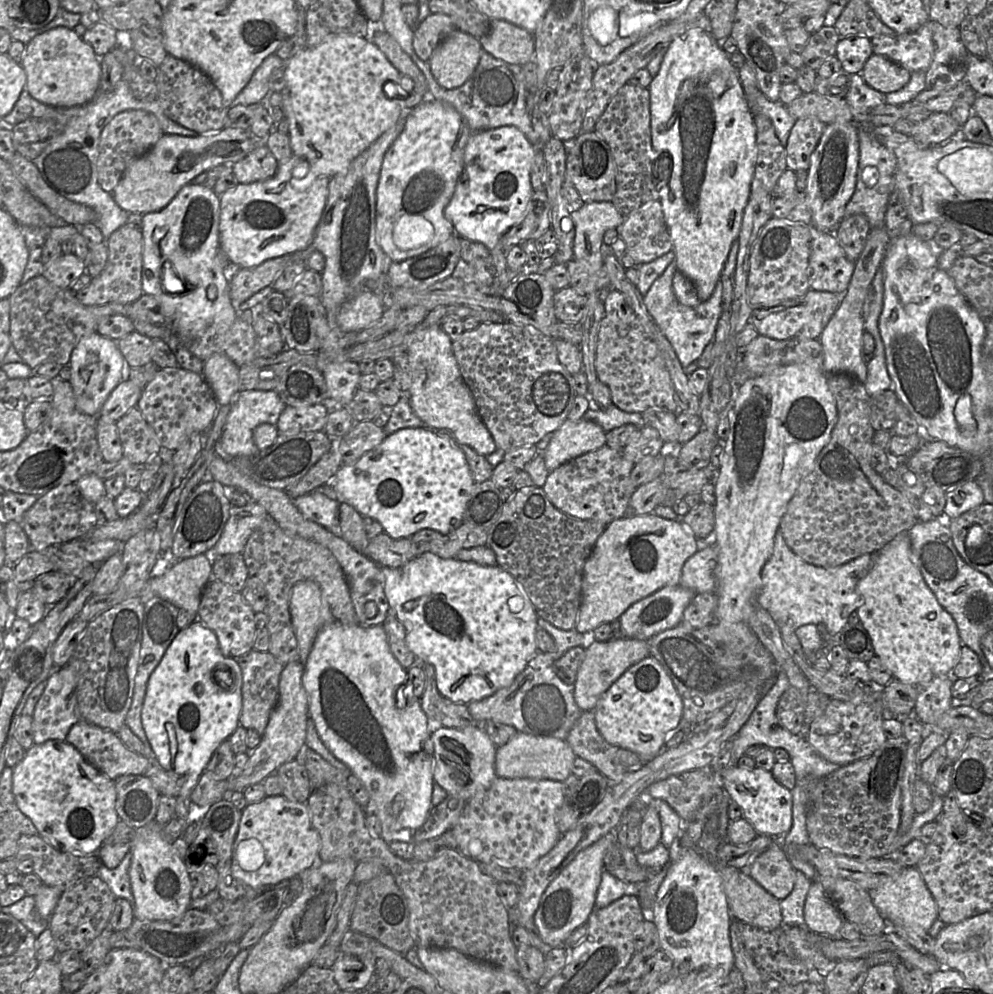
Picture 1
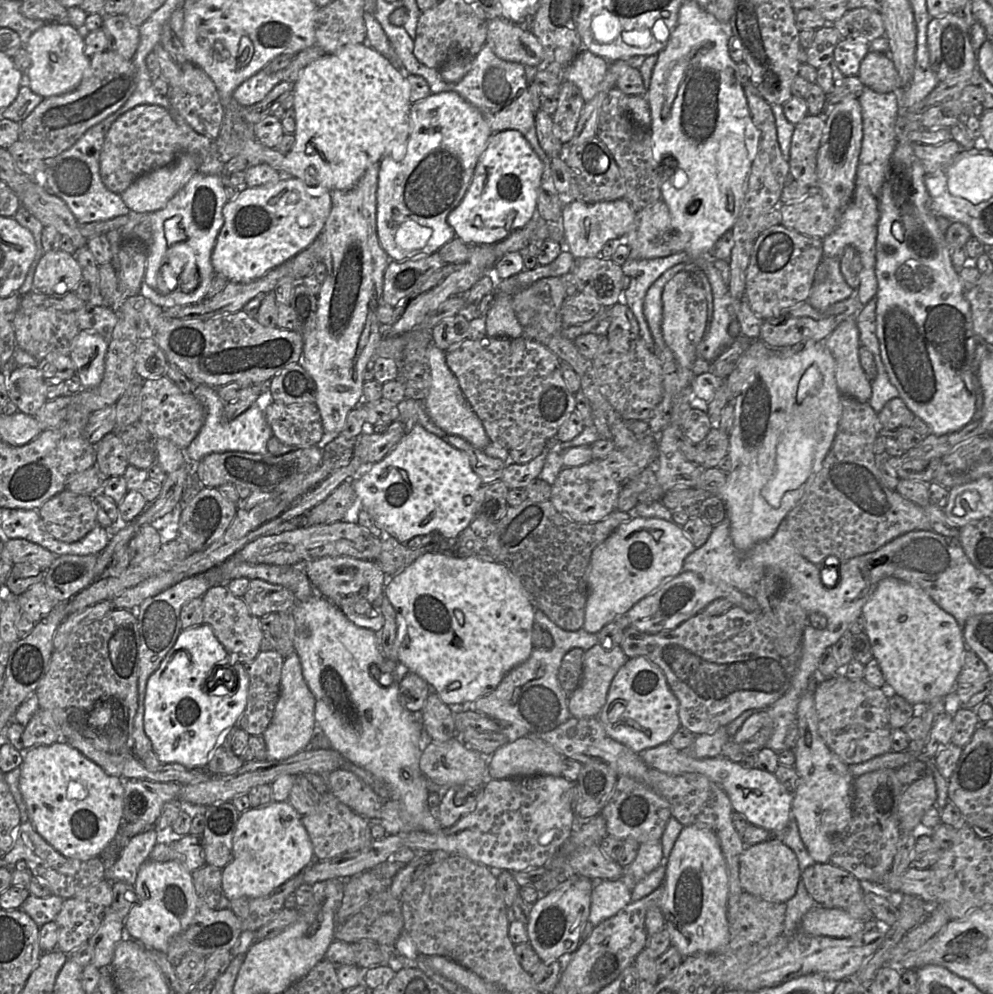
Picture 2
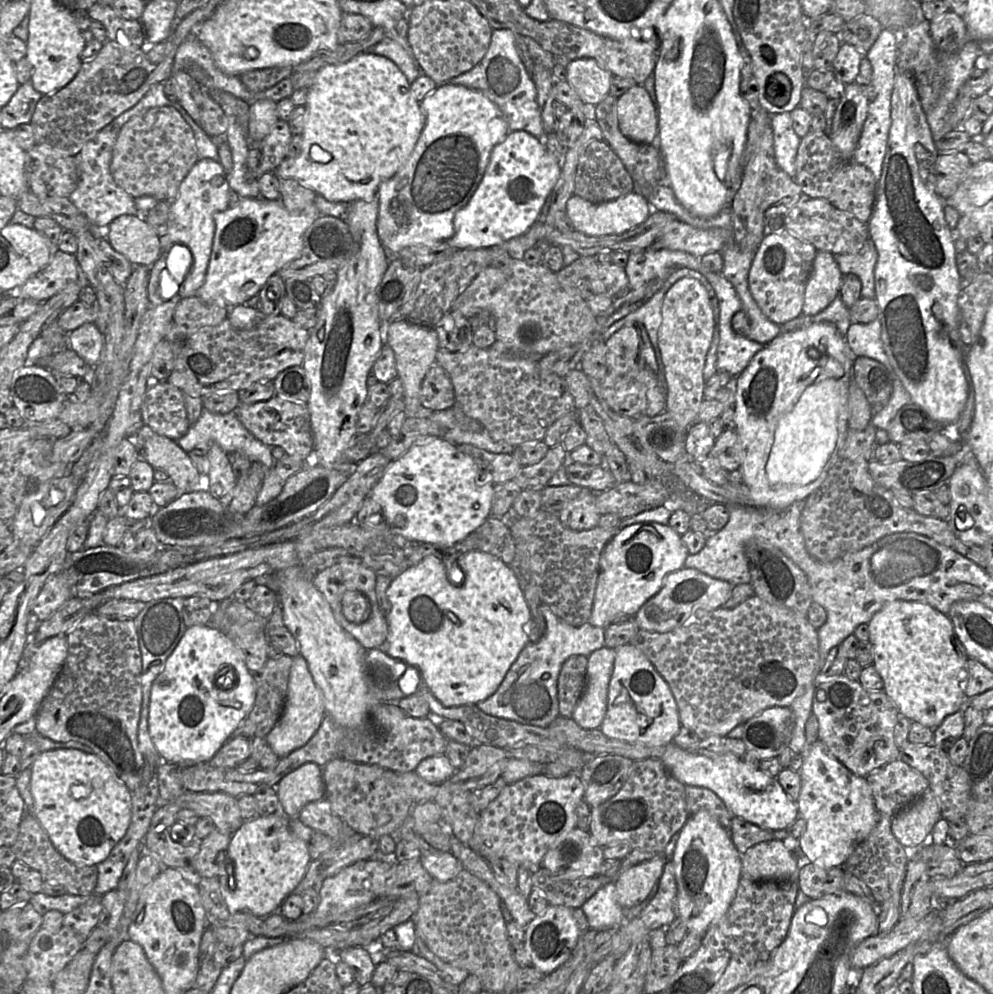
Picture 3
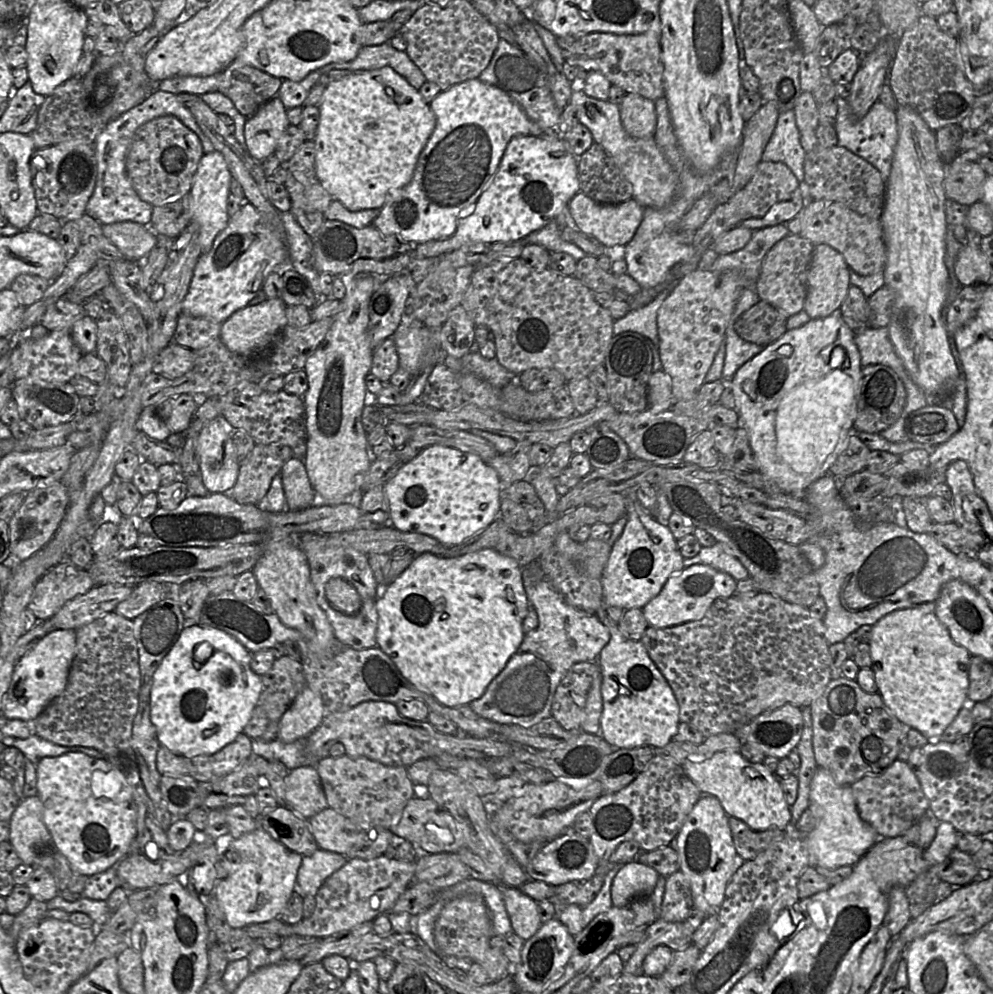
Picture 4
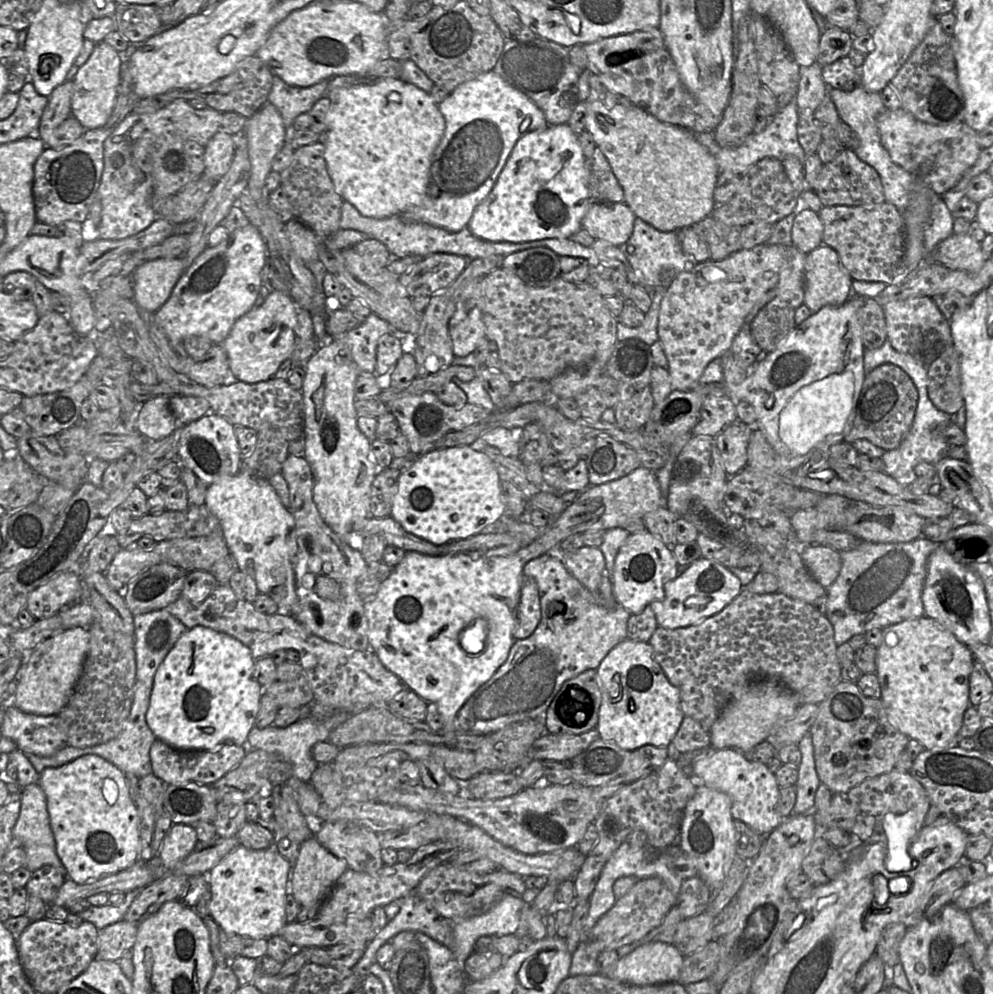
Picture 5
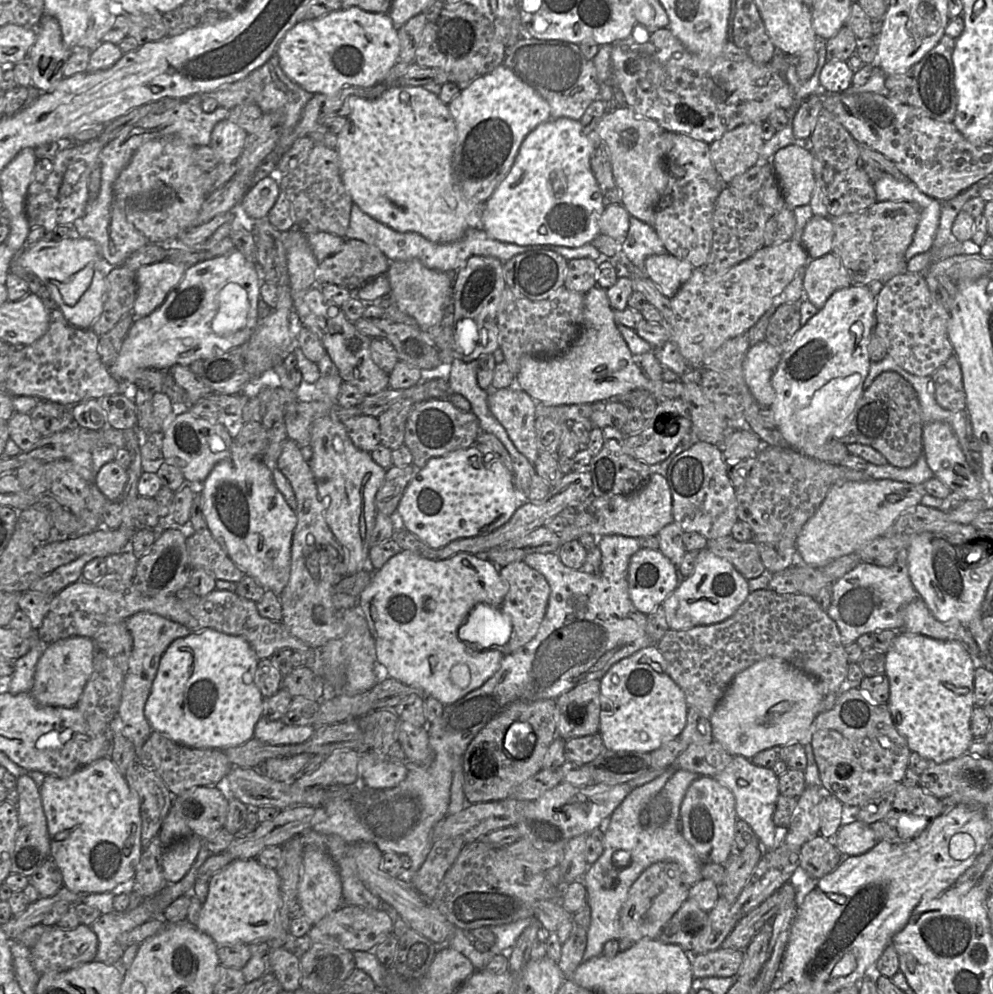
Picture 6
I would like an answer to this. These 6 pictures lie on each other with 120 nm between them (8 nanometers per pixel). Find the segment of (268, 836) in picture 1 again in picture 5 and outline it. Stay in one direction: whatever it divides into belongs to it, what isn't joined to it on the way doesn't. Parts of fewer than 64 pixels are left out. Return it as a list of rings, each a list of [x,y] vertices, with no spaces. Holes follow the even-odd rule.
[[[274,845],[263,850],[238,846],[209,871],[209,915],[227,933],[255,939],[279,936],[287,924],[285,899],[292,868]]]

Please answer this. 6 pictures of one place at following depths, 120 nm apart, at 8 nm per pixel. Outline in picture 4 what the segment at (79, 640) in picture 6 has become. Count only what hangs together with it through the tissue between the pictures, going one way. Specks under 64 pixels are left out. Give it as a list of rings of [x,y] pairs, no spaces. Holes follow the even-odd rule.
[[[54,630],[42,638],[31,651],[17,661],[12,681],[4,696],[1,714],[8,719],[37,719],[47,705],[65,689],[75,649],[75,630]]]

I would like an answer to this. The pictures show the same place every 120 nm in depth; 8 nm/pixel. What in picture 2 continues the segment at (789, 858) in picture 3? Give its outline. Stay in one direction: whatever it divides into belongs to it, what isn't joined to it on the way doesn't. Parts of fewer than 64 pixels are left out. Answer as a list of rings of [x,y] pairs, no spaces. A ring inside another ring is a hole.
[[[767,839],[745,846],[740,857],[739,880],[744,891],[769,902],[786,903],[796,892],[801,871],[795,853],[783,841]]]

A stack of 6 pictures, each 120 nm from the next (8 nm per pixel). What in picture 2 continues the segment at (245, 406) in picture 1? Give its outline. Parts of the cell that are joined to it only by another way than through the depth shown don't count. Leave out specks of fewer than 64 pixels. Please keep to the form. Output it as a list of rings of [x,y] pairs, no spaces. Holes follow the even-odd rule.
[[[195,384],[193,395],[203,405],[205,410],[205,421],[198,435],[185,449],[187,459],[193,464],[199,462],[203,457],[211,453],[222,453],[227,451],[241,451],[249,453],[265,454],[268,452],[267,443],[273,436],[271,426],[267,422],[265,409],[269,403],[275,401],[272,397],[267,398],[266,393],[259,398],[245,412],[234,419],[227,420],[224,417],[224,401],[219,397],[217,390],[208,389]]]

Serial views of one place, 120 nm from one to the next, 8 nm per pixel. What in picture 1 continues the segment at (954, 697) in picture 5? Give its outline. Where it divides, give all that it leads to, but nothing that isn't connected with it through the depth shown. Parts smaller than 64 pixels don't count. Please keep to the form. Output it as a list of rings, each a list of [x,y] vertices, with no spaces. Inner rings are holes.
[[[908,531],[869,554],[875,554],[874,563],[857,585],[863,599],[857,612],[870,635],[875,655],[894,679],[909,685],[950,675],[963,645],[953,617],[939,604],[912,561]]]

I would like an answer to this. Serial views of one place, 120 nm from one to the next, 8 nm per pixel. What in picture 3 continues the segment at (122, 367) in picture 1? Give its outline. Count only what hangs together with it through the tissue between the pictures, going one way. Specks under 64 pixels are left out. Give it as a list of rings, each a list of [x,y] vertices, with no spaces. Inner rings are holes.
[[[85,323],[69,333],[69,348],[88,365],[96,367],[101,358],[104,336],[94,323]]]

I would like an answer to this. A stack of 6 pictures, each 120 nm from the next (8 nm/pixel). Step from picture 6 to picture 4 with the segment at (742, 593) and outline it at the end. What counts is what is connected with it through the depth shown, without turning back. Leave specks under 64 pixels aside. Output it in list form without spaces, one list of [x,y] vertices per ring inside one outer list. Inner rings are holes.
[[[693,564],[670,576],[659,594],[642,608],[642,612],[648,626],[654,628],[667,628],[700,620],[716,600],[727,599],[734,594],[736,583],[725,572],[708,565]]]

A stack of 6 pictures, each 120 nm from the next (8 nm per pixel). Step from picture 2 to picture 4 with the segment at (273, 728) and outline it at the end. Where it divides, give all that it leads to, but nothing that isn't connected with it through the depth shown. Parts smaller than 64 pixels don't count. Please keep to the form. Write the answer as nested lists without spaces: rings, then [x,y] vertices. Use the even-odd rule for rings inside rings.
[[[306,685],[280,718],[277,738],[285,743],[305,738],[321,724],[324,715],[321,696]]]

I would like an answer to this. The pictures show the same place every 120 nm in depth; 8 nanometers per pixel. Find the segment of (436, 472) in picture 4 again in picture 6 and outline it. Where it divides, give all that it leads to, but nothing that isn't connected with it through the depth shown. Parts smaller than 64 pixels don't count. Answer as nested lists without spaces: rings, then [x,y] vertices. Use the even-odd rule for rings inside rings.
[[[472,446],[431,458],[409,483],[398,511],[410,532],[431,548],[439,549],[458,539],[495,531],[508,522],[517,508],[515,487],[510,472],[493,455],[484,454],[476,446]]]

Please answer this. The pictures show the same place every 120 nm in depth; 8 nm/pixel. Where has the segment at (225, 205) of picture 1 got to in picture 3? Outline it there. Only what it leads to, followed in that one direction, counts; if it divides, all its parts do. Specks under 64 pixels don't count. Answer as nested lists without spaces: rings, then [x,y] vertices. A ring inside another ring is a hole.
[[[240,198],[233,208],[215,213],[215,235],[205,281],[197,292],[201,299],[224,301],[230,308],[244,304],[260,292],[267,280],[302,252],[304,235],[320,217],[316,206],[293,215],[281,199]]]

